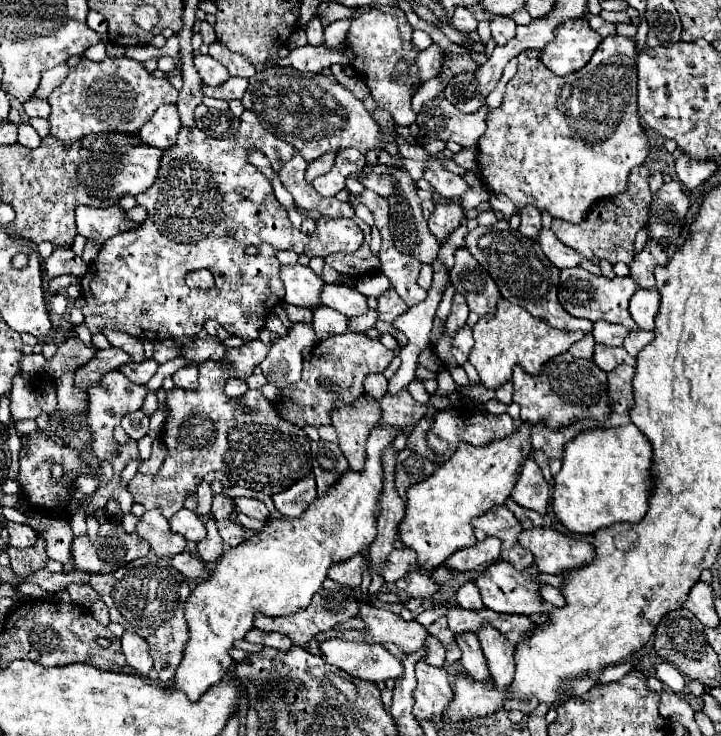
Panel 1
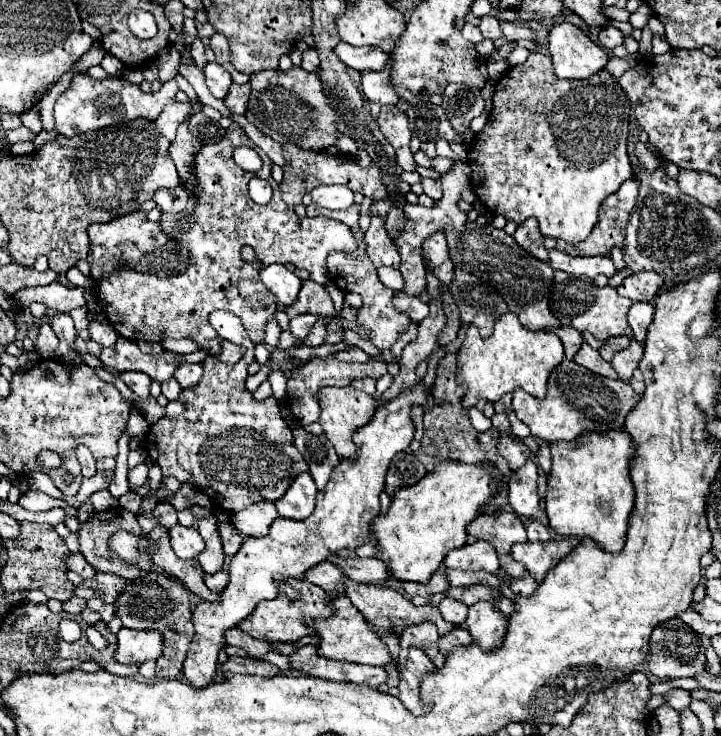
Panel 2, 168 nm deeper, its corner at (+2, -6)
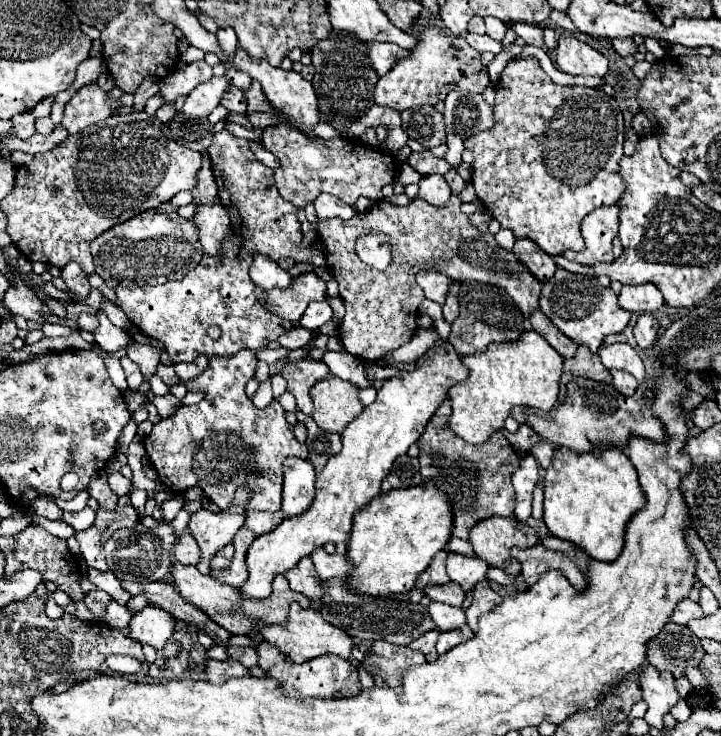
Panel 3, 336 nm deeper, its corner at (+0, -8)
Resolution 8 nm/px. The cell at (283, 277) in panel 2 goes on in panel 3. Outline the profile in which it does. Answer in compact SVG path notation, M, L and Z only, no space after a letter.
M254 255L254 261L250 265L250 277L260 289L286 289L290 285L290 273L284 271L276 261L272 261L266 255Z

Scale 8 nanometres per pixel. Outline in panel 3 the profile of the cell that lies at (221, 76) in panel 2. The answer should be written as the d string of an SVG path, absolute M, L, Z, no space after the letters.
M230 87L230 91L220 101L232 113L246 113L246 97L238 87Z

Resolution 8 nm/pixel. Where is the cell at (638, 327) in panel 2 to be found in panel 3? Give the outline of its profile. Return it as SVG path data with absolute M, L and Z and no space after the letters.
M642 313L634 325L634 337L638 347L648 349L652 347L652 343L656 341L656 333L658 333L658 321L654 319L652 313Z

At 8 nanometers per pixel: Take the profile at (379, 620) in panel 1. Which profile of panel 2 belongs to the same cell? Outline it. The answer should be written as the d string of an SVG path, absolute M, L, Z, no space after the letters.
M340 595L338 599L334 599L334 607L336 607L336 615L332 615L326 621L312 623L318 637L322 639L320 641L320 655L322 657L366 663L366 665L380 665L380 667L394 663L394 659L390 657L390 651L388 651L388 645L380 639L380 635L376 635L376 631L368 625L364 615L360 615L356 611L356 607L352 607L352 603L346 595Z

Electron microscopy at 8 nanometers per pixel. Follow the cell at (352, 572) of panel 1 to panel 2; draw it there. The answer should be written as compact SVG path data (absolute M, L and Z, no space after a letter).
M324 561L324 563L316 565L316 567L312 567L312 571L308 571L304 579L318 585L318 587L322 587L328 593L336 591L338 595L342 595L344 593L344 581L348 577L344 575L344 571L340 567L336 567L336 563Z

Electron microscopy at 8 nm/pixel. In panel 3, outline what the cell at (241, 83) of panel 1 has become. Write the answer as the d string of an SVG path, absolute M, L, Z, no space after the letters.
M258 81L252 83L252 87L246 91L246 99L248 99L248 113L254 111L272 111L270 101L266 101L266 95L262 93L262 87L258 85Z

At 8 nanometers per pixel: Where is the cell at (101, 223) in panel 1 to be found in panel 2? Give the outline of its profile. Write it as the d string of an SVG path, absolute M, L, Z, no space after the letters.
M128 213L120 219L112 219L108 223L92 223L88 227L90 235L90 253L88 263L92 267L92 277L96 281L102 281L118 267L134 267L144 273L154 273L160 277L172 277L182 271L186 271L188 265L188 251L186 247L180 247L178 243L164 237L158 223L150 223L144 213Z

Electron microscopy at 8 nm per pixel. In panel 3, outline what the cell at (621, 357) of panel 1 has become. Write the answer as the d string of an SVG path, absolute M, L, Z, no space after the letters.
M584 345L578 347L576 355L570 359L564 359L564 371L574 375L574 377L586 377L586 379L594 379L594 381L602 381L602 383L610 383L612 375L610 371L602 365L600 357L590 353L590 349L586 349Z

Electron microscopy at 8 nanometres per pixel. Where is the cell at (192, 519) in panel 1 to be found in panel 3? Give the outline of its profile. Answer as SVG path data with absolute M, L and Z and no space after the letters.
M182 533L174 545L174 559L182 565L196 565L200 559L198 543L190 533Z

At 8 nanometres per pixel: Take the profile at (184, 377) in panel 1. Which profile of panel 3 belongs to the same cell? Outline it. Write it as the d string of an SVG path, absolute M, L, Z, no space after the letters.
M198 357L198 361L192 361L192 363L176 363L174 371L180 377L180 381L186 383L188 379L200 375L206 369L206 365L208 365L208 359L206 357Z

